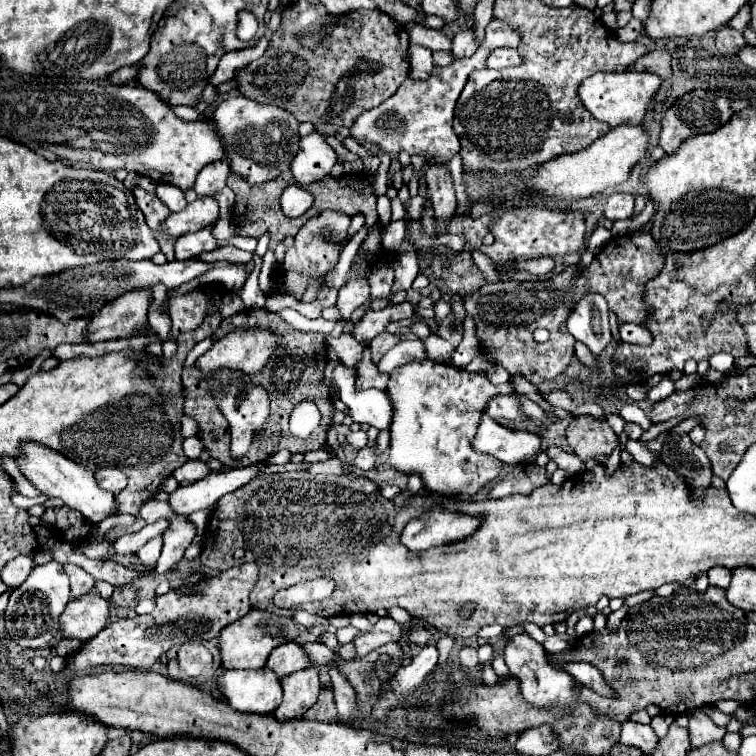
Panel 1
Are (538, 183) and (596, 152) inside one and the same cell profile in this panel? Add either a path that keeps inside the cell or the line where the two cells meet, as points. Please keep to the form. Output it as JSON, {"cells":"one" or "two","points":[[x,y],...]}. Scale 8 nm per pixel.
{"cells":"one","points":[[567,169]]}

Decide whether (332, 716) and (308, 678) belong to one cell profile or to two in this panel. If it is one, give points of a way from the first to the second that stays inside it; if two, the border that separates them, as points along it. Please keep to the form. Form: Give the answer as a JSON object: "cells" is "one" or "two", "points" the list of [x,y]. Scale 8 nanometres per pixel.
{"cells":"two","points":[[302,719],[302,716],[318,701],[321,686]]}

